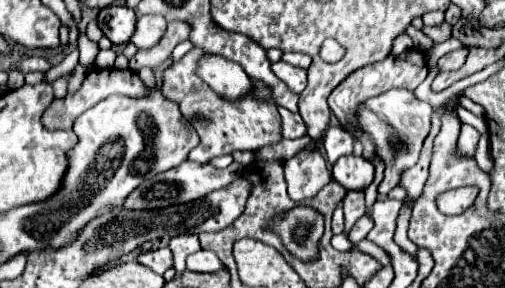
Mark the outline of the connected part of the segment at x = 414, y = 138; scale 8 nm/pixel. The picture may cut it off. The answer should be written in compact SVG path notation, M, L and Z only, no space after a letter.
M392 89L386 95L368 99L366 105L358 107L356 125L372 135L372 139L378 147L378 155L386 163L386 171L384 171L386 181L392 181L392 179L398 181L400 171L412 167L418 161L422 143L430 131L432 113L434 113L434 109L428 103L418 101L414 97L414 93L406 91L406 89Z

